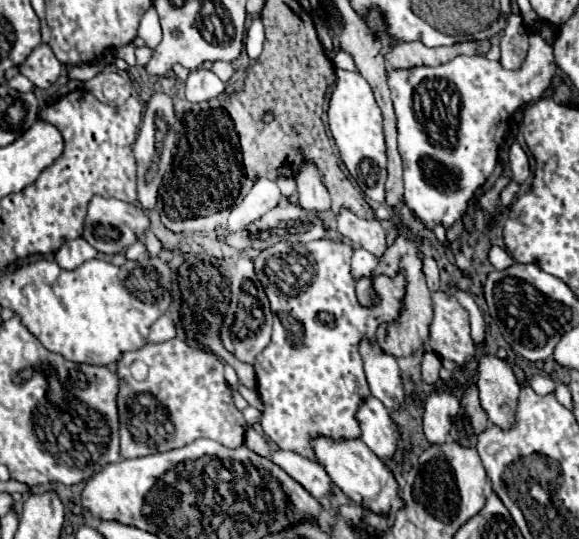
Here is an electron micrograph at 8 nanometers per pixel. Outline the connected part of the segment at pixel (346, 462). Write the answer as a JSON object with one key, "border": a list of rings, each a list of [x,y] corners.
{"border":[[[327,437],[313,439],[313,449],[319,459],[319,463],[329,473],[331,481],[357,505],[377,513],[377,515],[389,515],[397,509],[401,509],[405,503],[401,499],[399,485],[389,471],[389,467],[361,441],[361,439],[341,439],[331,441]]]}

